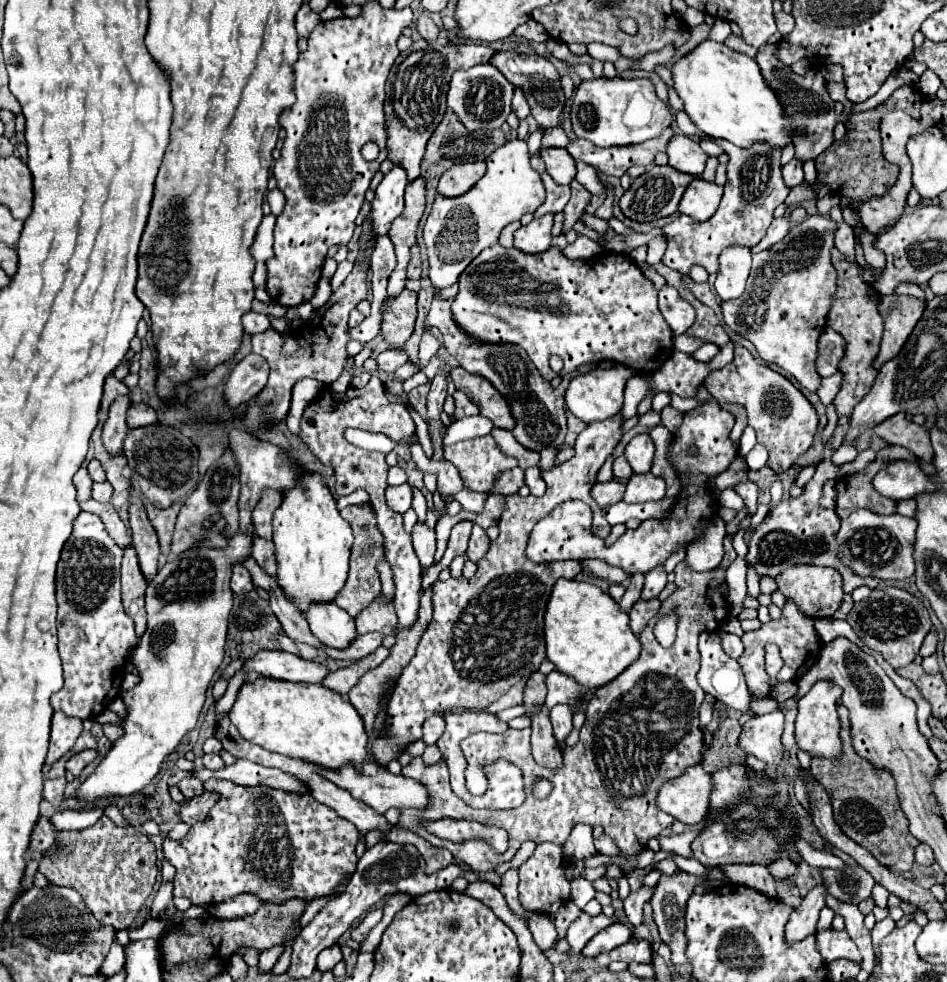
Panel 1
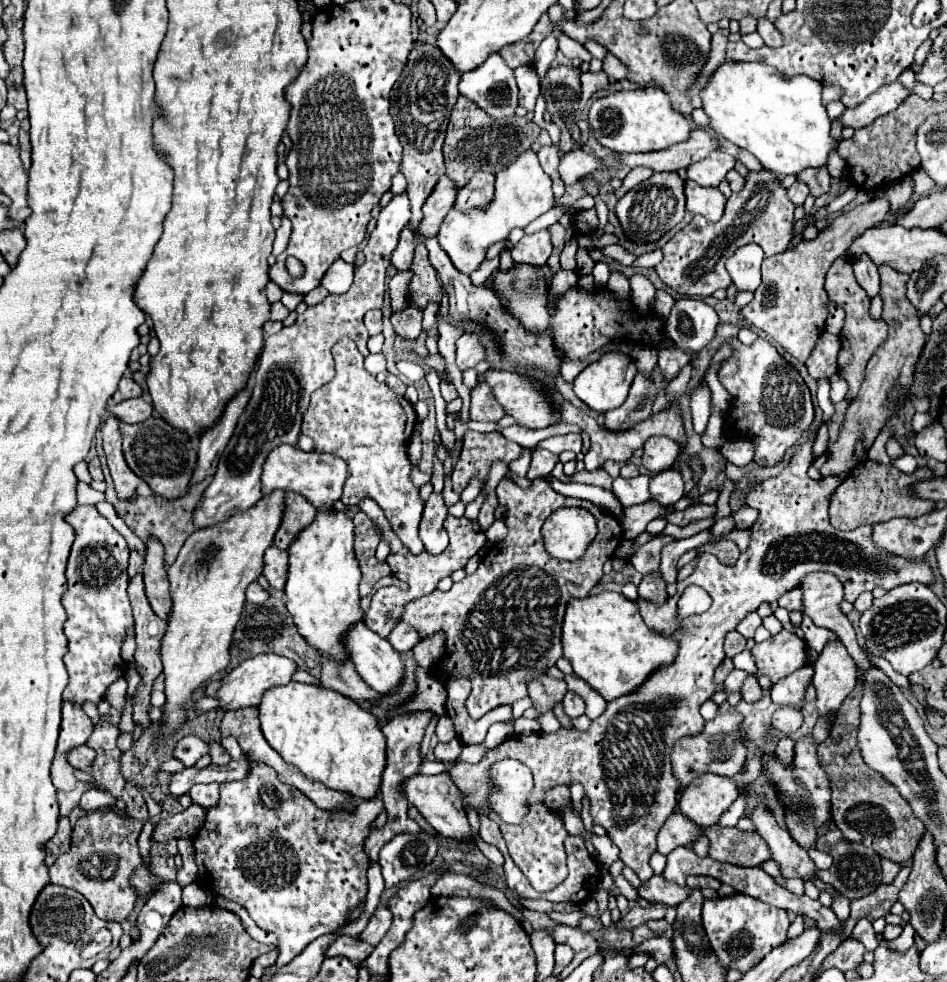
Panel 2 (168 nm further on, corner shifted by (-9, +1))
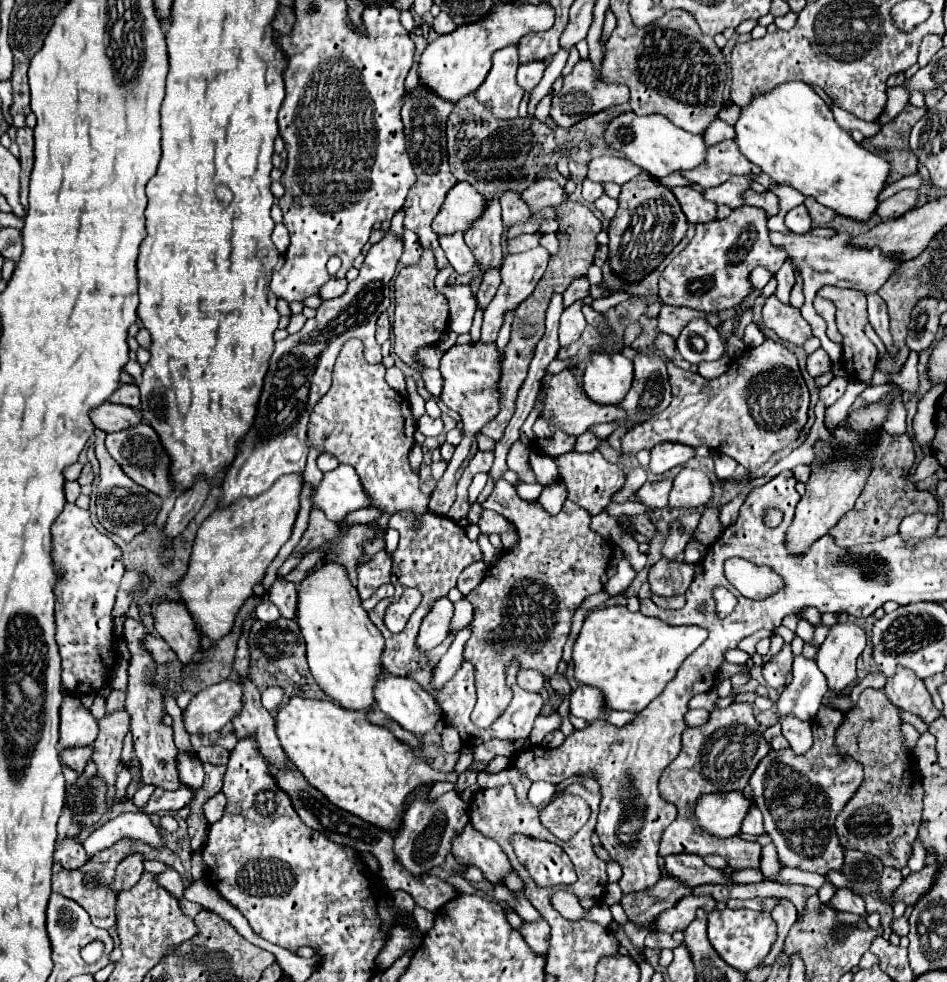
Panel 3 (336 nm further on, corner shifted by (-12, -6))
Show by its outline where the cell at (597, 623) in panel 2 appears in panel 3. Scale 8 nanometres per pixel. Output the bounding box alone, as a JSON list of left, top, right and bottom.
[575,606,707,712]

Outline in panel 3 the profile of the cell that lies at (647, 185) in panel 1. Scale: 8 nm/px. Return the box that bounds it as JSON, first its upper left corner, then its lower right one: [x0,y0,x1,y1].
[609,172,687,284]

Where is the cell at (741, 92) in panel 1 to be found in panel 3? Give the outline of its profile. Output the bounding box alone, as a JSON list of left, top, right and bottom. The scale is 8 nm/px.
[735,82,889,222]

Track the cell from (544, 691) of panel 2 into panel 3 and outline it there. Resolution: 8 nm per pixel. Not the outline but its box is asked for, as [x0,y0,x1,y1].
[517,670,543,692]

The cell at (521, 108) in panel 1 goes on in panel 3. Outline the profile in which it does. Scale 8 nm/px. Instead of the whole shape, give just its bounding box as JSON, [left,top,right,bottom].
[517,60,547,92]

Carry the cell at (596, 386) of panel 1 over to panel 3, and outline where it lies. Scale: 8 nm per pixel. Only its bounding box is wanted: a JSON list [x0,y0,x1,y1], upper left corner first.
[583,352,633,404]

